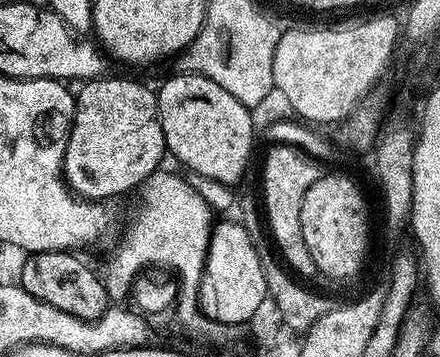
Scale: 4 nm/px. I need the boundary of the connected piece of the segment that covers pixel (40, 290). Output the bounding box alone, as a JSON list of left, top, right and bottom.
[18,251,110,321]

